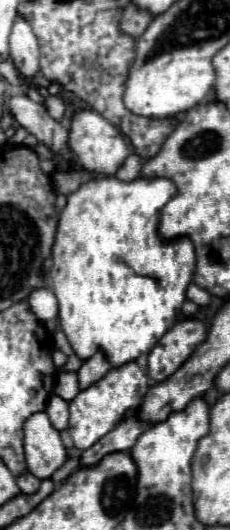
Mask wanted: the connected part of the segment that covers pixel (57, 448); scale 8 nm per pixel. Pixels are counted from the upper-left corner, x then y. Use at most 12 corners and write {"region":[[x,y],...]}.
{"region":[[47,413],[23,431],[27,469],[51,477],[67,461]]}

